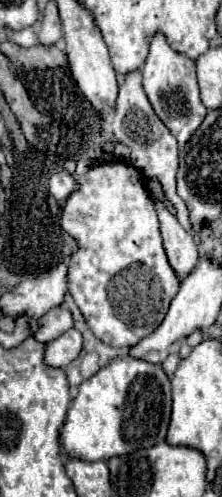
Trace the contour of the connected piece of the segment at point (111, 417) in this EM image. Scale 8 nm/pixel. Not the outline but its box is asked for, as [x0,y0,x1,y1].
[60,355,172,461]

